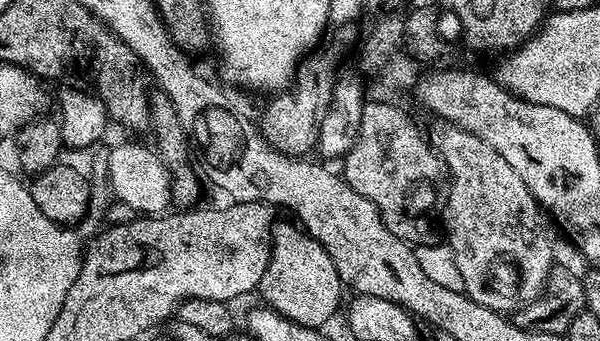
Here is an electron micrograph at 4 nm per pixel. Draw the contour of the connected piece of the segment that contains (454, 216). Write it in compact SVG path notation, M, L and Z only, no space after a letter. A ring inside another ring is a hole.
M442 119L432 122L431 133L429 129L431 147L449 178L447 189L445 185L445 200L442 202L443 225L447 228L446 240L457 263L457 271L461 271L462 292L494 313L514 315L543 297L556 268L555 241L547 226L548 218L529 187L525 187L525 179L521 179L521 175L517 175L517 171L505 163L503 156L497 155L497 151L485 143L485 139Z

